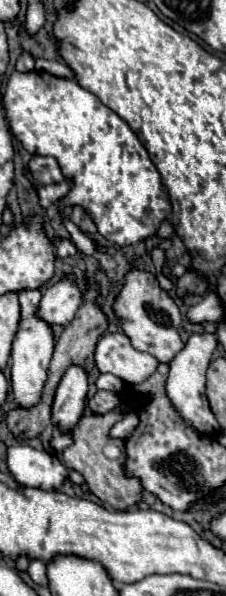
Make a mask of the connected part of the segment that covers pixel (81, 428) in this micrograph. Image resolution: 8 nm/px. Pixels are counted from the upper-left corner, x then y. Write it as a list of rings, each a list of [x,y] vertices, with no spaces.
[[[85,409],[85,413],[81,415],[81,419],[79,419],[77,425],[73,427],[73,431],[69,433],[69,435],[73,437],[73,443],[71,443],[69,447],[65,447],[63,453],[61,453],[61,459],[63,459],[65,467],[79,471],[79,473],[83,475],[85,483],[89,485],[89,491],[91,491],[99,501],[103,501],[105,505],[109,505],[109,507],[113,507],[113,509],[127,509],[127,507],[135,505],[135,503],[141,499],[141,483],[139,483],[137,479],[125,477],[125,473],[123,473],[123,463],[121,463],[121,461],[111,461],[111,459],[107,459],[105,453],[103,453],[103,447],[109,443],[107,433],[109,433],[111,425],[113,425],[115,421],[119,421],[121,417],[123,417],[123,415],[121,415],[119,409],[115,409],[113,413],[105,413],[105,415],[101,415],[101,417],[91,415],[91,413],[87,413],[87,409]]]

